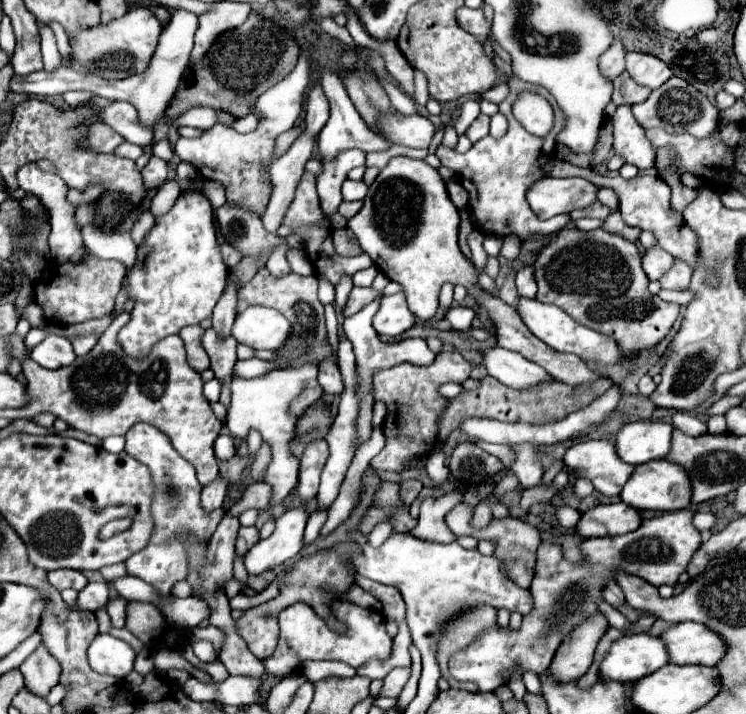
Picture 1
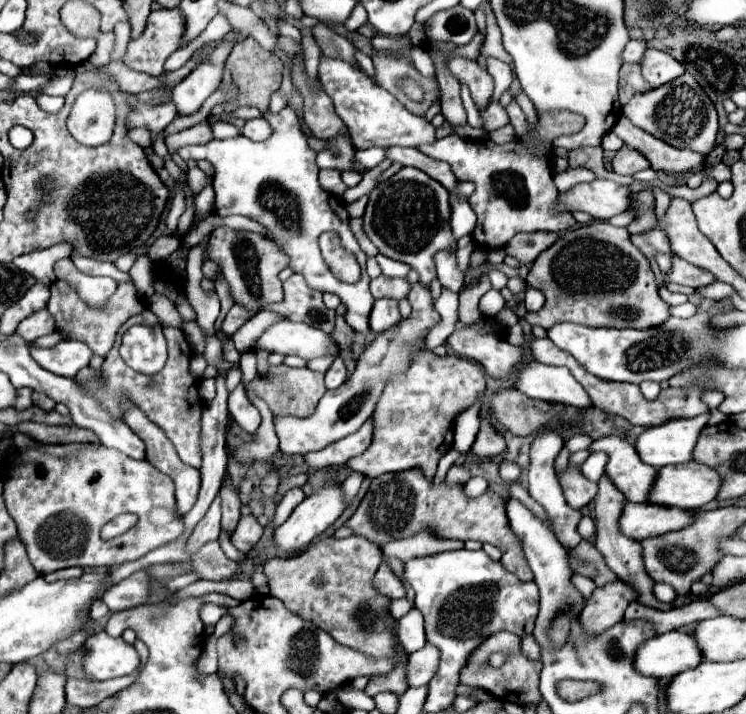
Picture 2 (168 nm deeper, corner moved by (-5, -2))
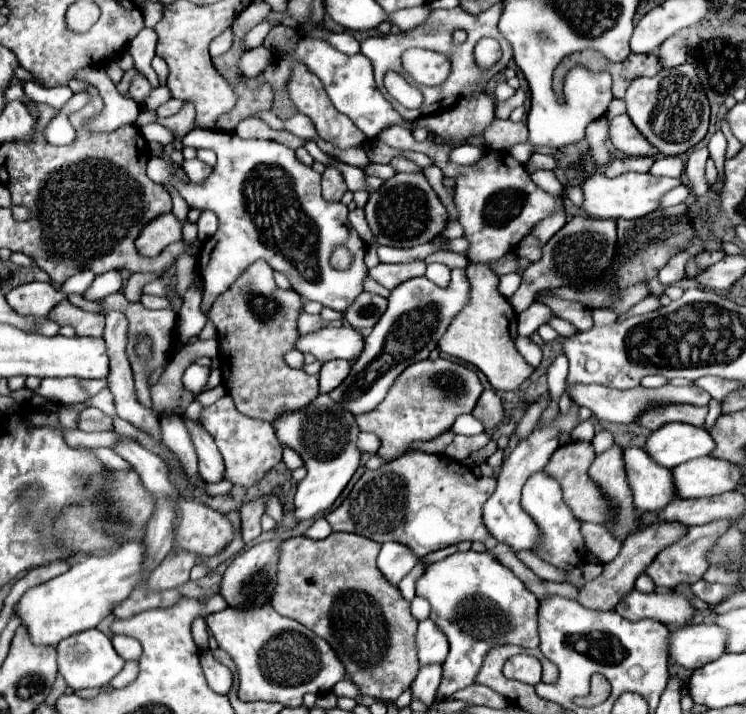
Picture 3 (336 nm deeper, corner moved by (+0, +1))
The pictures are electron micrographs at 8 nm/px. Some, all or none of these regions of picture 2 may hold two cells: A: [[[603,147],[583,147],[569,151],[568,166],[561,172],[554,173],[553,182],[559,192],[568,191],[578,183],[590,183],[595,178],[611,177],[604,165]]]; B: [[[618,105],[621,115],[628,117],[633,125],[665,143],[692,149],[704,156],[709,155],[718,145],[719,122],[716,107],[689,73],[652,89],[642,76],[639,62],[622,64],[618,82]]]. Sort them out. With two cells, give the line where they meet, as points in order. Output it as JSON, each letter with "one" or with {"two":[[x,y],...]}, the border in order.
{"A":{"two":[[570,166],[583,166],[589,169],[596,177]]},"B":{"two":[[651,88],[645,92],[636,93],[620,107]]}}

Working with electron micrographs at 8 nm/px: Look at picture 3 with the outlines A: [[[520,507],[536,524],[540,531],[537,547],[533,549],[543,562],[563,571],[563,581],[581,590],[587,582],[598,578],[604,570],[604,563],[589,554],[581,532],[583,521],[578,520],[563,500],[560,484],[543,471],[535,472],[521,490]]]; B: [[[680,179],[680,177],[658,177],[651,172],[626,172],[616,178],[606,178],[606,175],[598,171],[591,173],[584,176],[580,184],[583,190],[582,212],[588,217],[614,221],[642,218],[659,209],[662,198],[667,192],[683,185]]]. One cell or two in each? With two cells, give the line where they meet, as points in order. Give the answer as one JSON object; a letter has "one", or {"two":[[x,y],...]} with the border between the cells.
{"A":"one","B":"one"}

